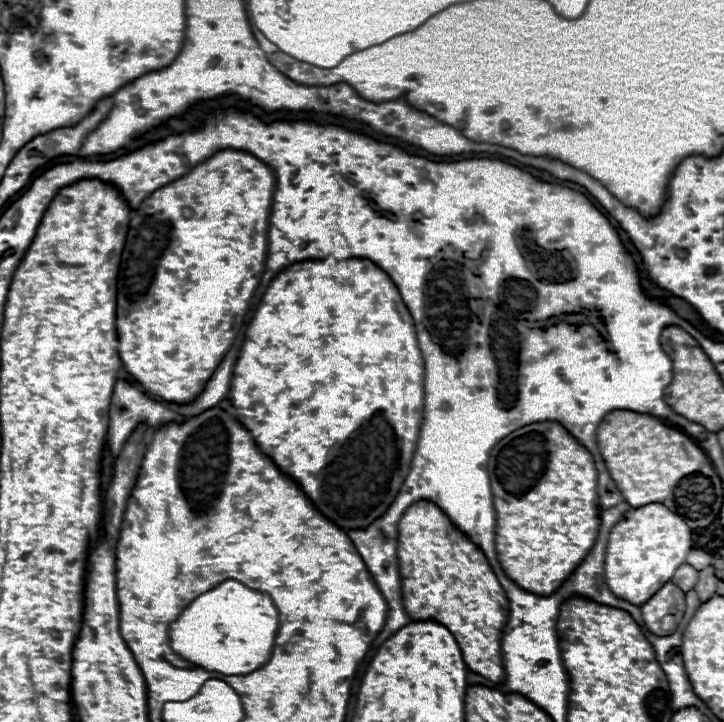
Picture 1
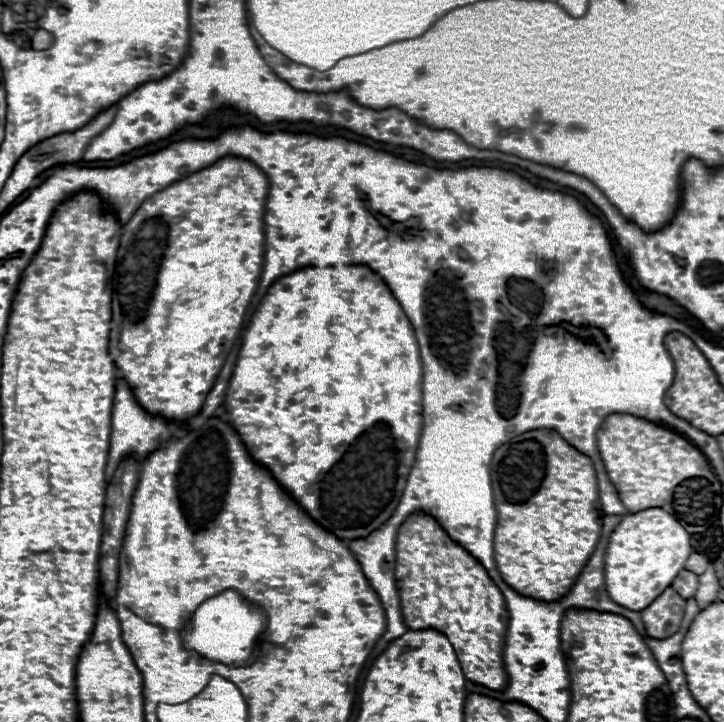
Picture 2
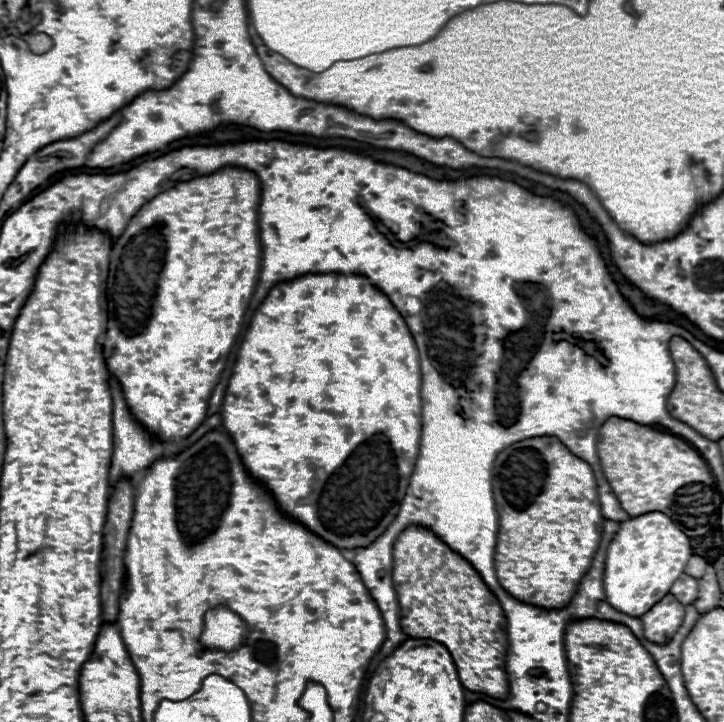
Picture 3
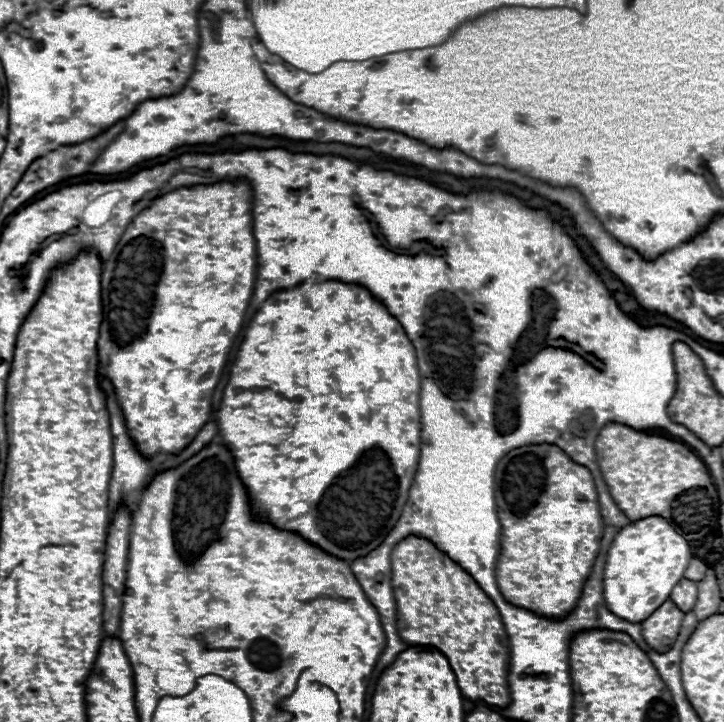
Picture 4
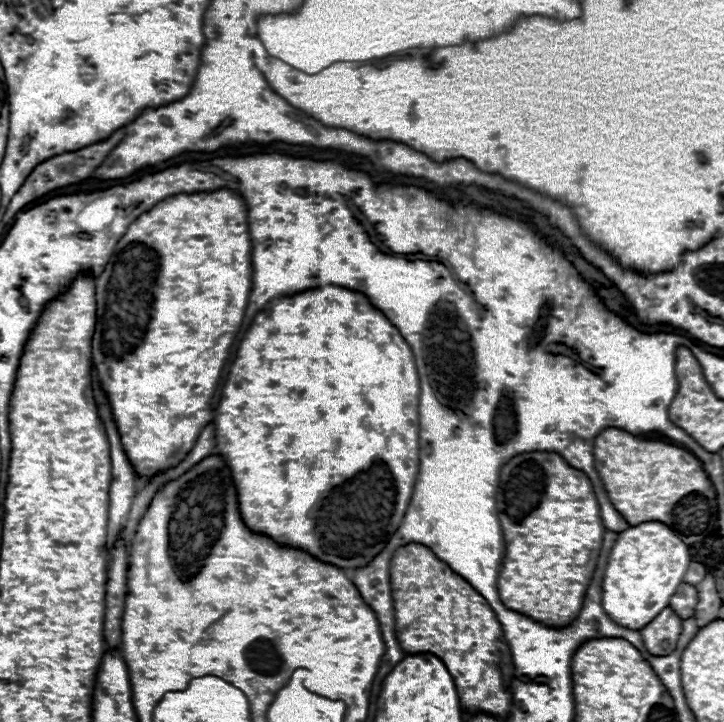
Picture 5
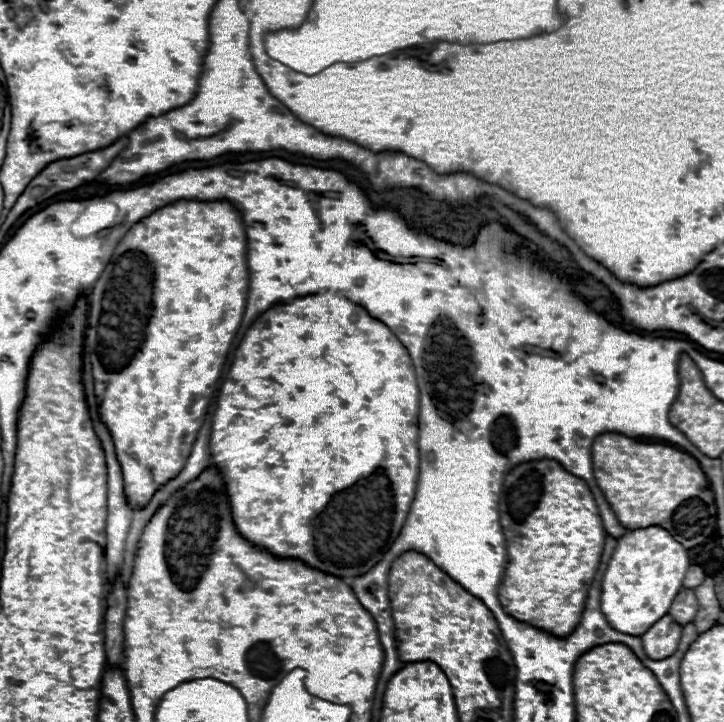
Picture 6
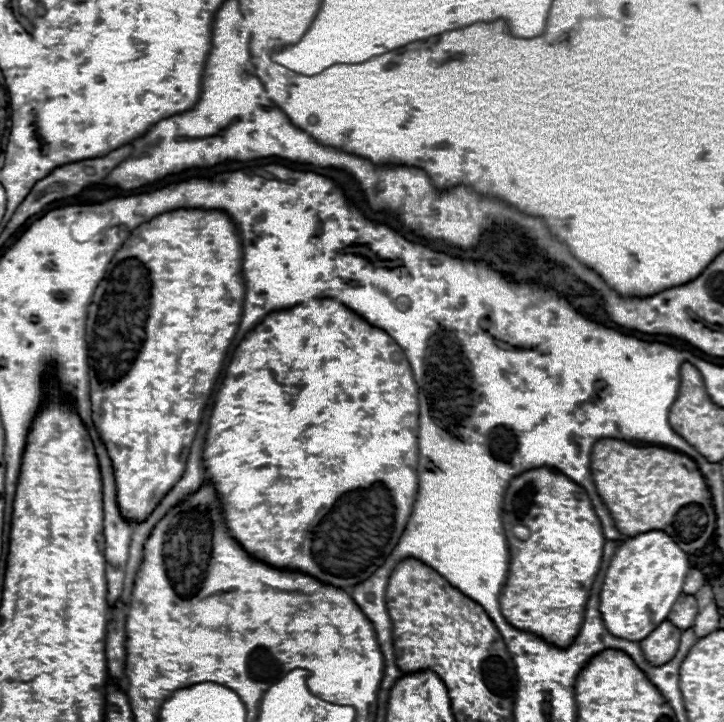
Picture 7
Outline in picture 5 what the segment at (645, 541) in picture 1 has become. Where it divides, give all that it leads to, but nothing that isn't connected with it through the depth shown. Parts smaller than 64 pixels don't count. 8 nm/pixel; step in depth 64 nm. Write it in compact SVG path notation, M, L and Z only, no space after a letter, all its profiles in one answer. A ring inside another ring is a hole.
M642 522L618 534L602 580L602 608L620 626L644 628L662 608L670 604L672 594L682 582L690 564L688 546L662 522ZM686 554L686 560L684 560Z

